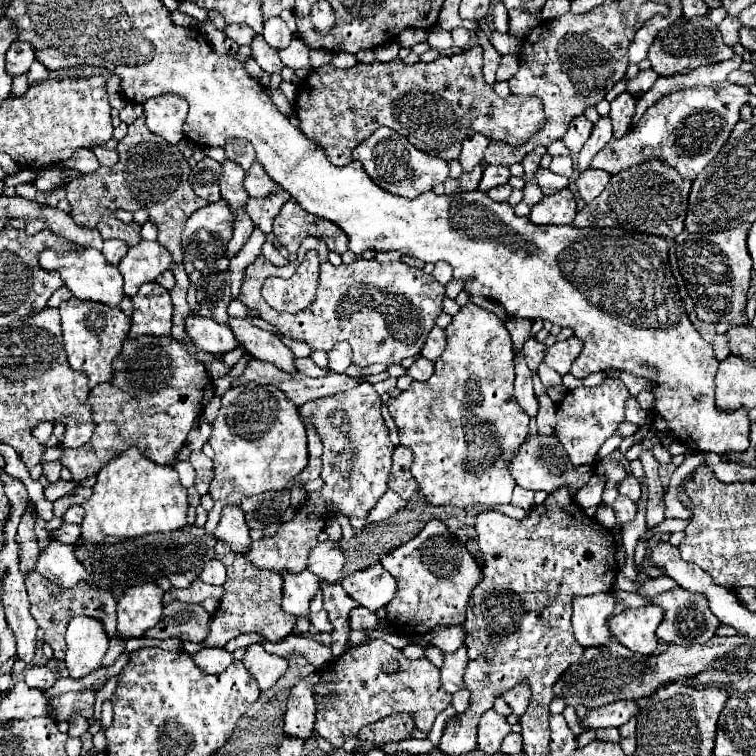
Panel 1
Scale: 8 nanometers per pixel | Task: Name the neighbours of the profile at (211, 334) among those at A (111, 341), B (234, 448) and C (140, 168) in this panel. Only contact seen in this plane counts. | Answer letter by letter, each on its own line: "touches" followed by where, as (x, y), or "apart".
A: apart
B: apart
C: touches (191, 339)

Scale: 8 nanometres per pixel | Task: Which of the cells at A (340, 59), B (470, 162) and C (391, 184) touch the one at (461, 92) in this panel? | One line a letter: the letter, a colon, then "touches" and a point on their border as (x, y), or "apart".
A: touches (342, 68)
B: touches (469, 135)
C: touches (404, 137)

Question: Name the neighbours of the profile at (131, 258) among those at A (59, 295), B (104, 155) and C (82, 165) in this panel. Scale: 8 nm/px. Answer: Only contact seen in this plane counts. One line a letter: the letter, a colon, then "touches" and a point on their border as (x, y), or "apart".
A: apart
B: apart
C: apart

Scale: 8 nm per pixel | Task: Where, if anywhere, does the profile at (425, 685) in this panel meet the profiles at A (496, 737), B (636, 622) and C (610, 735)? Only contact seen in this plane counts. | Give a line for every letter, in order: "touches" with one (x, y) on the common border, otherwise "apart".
A: apart
B: apart
C: apart

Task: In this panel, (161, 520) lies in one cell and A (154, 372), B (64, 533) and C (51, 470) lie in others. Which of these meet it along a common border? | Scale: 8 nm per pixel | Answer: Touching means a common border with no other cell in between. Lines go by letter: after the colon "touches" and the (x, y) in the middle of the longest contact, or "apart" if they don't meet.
A: touches (142, 455)
B: touches (80, 532)
C: apart

